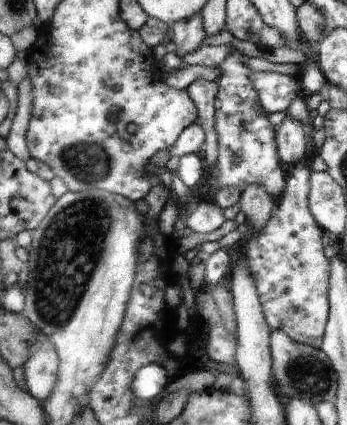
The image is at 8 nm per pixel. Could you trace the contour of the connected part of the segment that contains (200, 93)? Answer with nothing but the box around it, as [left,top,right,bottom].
[186,78,219,174]

